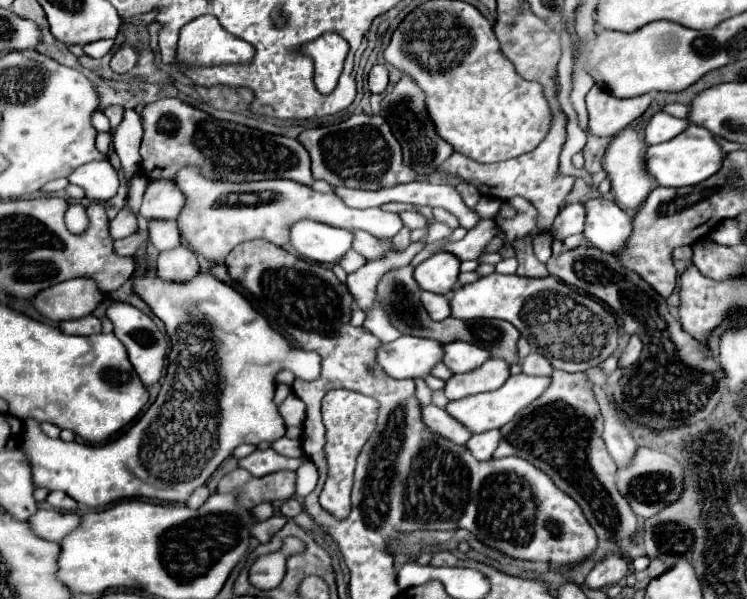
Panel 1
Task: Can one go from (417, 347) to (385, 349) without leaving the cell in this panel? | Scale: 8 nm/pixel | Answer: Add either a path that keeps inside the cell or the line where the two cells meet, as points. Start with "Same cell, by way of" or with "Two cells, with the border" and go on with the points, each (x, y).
Same cell, by way of (403, 348)

